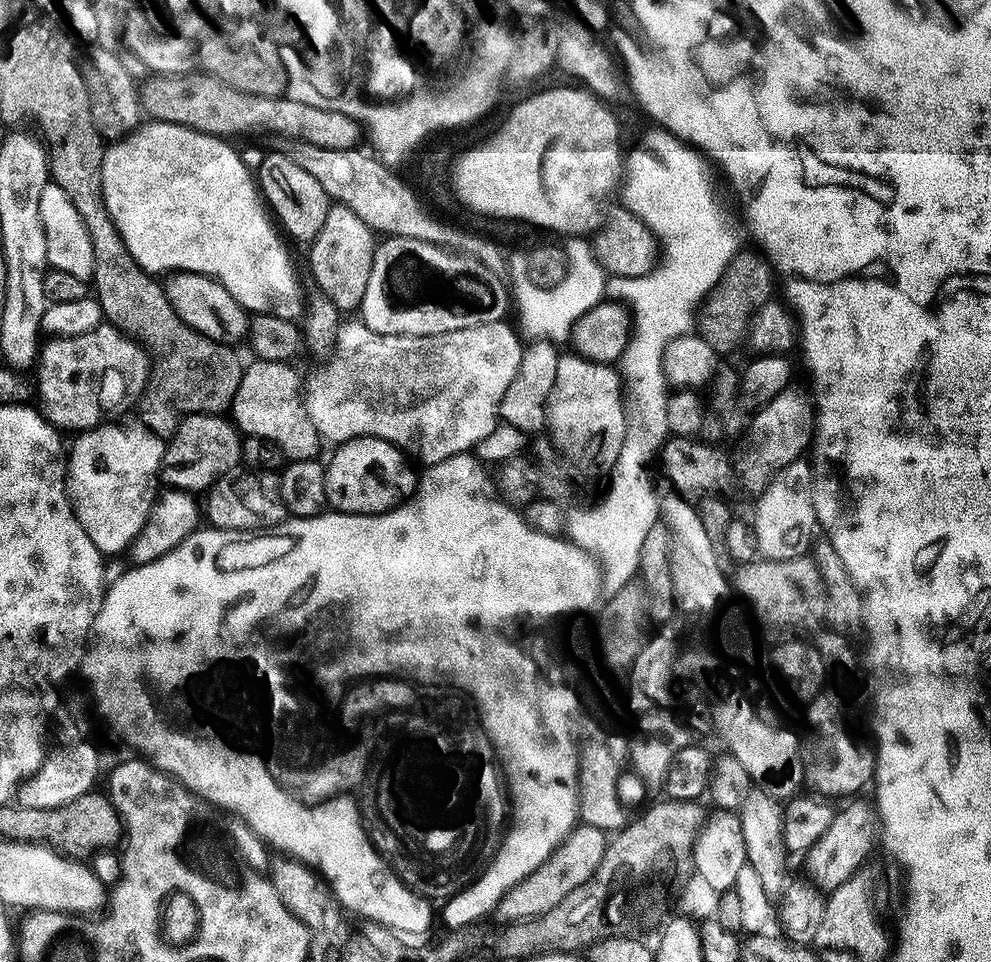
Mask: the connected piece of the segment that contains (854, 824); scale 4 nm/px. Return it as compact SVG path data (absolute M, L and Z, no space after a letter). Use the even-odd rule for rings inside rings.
M864 798L857 799L848 809L837 811L834 822L826 834L813 848L806 853L808 859L807 879L815 884L821 892L829 894L840 886L868 863L872 855L872 843L878 840L878 817L876 809Z

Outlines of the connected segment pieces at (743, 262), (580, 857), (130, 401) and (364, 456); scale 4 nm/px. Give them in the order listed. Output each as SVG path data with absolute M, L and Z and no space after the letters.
M741 251L732 259L732 265L724 272L720 280L698 312L698 334L710 346L714 346L716 355L727 358L731 352L745 347L748 331L756 312L762 310L773 299L772 291L778 288L778 278L772 266L759 251Z
M577 826L572 829L572 833L564 839L563 844L557 848L555 854L547 862L531 872L521 884L513 886L508 893L500 899L496 905L494 913L495 919L500 919L504 924L514 924L517 920L529 920L538 918L558 902L570 898L578 886L586 886L590 878L602 866L602 858L608 849L609 837L600 828L590 828L587 826Z
M101 326L82 337L52 338L43 345L38 356L38 400L44 403L42 415L61 433L83 434L106 424L120 422L128 411L135 409L143 400L152 379L152 361L147 352L136 341L111 326Z
M361 436L333 452L332 461L326 464L326 488L329 505L335 511L350 516L382 516L405 503L418 487L409 457L390 442Z

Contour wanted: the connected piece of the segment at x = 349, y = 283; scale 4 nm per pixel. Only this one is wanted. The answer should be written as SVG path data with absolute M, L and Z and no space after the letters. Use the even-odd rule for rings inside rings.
M344 204L329 207L326 224L322 232L311 244L312 276L316 279L315 287L334 302L341 314L359 313L366 298L366 286L370 286L370 270L374 270L374 254L378 247L377 233L354 210Z

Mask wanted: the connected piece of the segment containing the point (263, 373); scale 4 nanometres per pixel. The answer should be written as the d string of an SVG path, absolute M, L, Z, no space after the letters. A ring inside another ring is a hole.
M256 360L247 365L242 386L232 403L231 419L245 437L262 438L274 442L289 461L314 460L321 454L322 438L318 434L312 408L304 405L300 376L292 364Z

